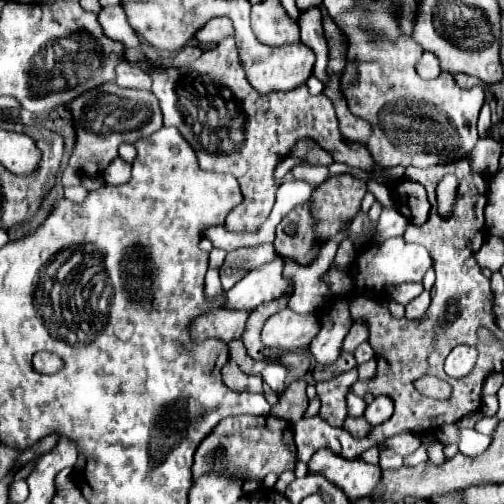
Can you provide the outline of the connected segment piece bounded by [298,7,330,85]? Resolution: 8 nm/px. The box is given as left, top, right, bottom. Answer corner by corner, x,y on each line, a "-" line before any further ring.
306,9
302,11
300,19
300,33
302,33
302,43
308,45
314,55
316,55
316,65
314,65
314,77
320,79
324,85
330,83
330,73
328,73
328,61
330,61
330,47
324,37
322,29
322,15
320,9

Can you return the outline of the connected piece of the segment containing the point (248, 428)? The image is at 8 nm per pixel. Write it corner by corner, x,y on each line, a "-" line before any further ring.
236,415
220,421
220,425
198,445
192,465
192,479
218,471
224,471
228,477
230,473
236,473
236,477
240,473
244,481
264,479
268,473
280,475
288,469
294,469
294,461
296,461
296,447
290,423
270,417

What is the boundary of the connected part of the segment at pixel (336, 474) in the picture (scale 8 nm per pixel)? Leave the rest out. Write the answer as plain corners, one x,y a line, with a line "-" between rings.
318,449
308,461
308,469
312,473
324,473
334,485
342,485
352,499
370,495
382,479
378,465
370,465
362,459
344,459
330,453
330,449

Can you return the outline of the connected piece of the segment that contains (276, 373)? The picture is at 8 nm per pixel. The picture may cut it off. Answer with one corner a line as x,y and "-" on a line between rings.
270,355
270,359
272,359
274,363
264,369
264,373
262,373
264,377
262,377
262,379
264,379
264,383
268,383
268,385
272,387
272,391
274,391
276,395
282,395
282,393
286,391
286,381
284,381
286,369
276,363
278,357
280,357
280,355

